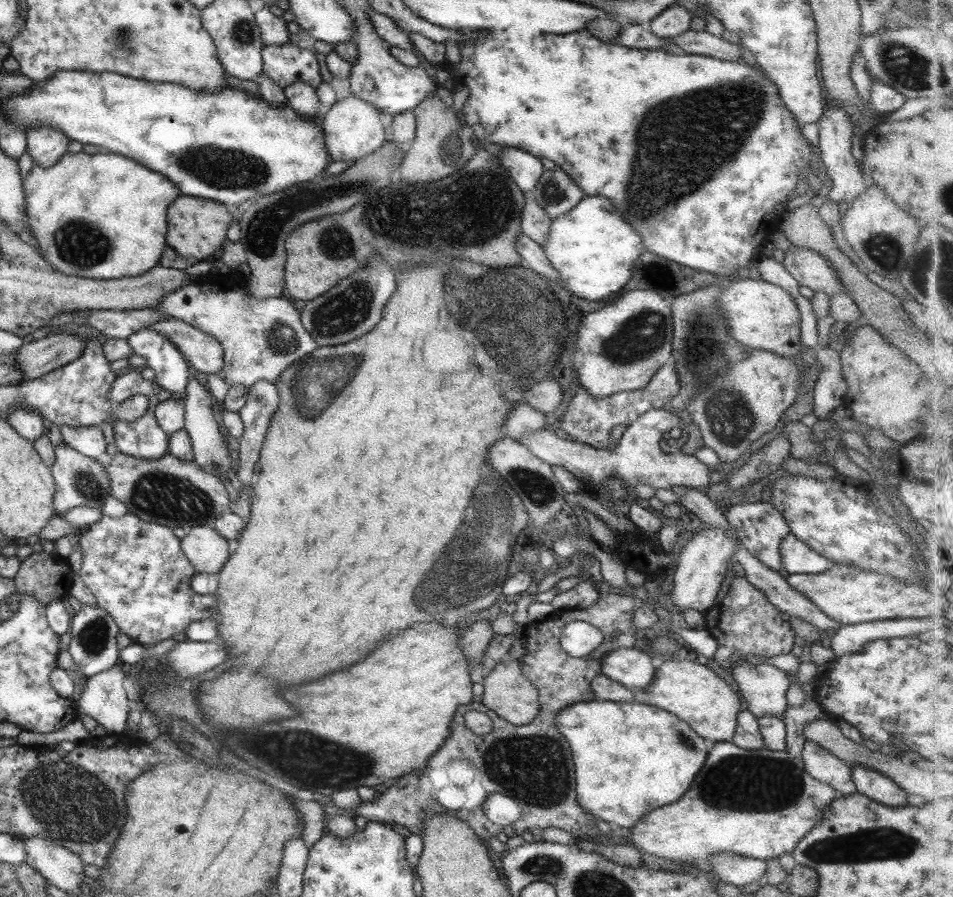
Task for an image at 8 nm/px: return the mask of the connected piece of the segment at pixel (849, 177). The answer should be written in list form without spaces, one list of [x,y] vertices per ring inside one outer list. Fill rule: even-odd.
[[[825,104],[823,115],[816,121],[816,124],[818,126],[817,151],[823,172],[826,173],[829,180],[827,198],[833,202],[841,200],[849,204],[868,187],[868,180],[860,172],[858,161],[851,155],[850,138],[854,134],[851,131],[852,124],[849,121],[849,115],[838,106]]]

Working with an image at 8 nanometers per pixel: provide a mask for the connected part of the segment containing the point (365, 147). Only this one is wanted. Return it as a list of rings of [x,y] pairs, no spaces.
[[[352,94],[343,100],[336,101],[326,109],[319,120],[319,125],[325,152],[330,160],[335,162],[337,160],[355,160],[377,150],[385,142],[379,115],[377,109]]]

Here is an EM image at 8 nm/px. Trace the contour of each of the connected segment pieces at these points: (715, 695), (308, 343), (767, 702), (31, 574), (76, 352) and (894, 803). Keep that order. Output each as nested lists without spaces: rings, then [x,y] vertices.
[[[689,660],[663,662],[653,671],[652,681],[641,691],[645,694],[645,705],[673,713],[701,739],[716,743],[729,741],[733,736],[736,716],[741,706],[738,694],[707,666],[693,664]]]
[[[238,275],[235,278],[224,278],[218,283],[212,284],[187,283],[164,294],[164,297],[161,297],[157,304],[152,306],[159,313],[163,313],[171,319],[185,322],[185,324],[200,330],[207,336],[212,336],[219,342],[222,348],[221,370],[206,376],[208,393],[219,403],[225,400],[228,390],[236,384],[242,384],[248,389],[258,380],[264,380],[274,385],[288,365],[299,360],[303,355],[309,354],[317,347],[311,336],[302,327],[300,313],[293,307],[291,299],[283,297],[254,299],[248,291],[247,284],[248,280]]]
[[[739,660],[728,665],[727,669],[731,672],[731,678],[737,682],[738,694],[745,700],[747,710],[758,719],[762,716],[781,717],[783,711],[788,708],[786,701],[786,690],[794,678],[788,677],[785,672],[777,670],[769,664],[745,664]]]
[[[36,551],[27,556],[23,562],[20,562],[20,569],[14,576],[15,588],[17,593],[24,593],[35,598],[44,607],[54,601],[62,601],[64,597],[68,597],[68,589],[70,588],[72,570],[69,569],[68,563],[63,557],[54,555],[53,553],[43,554]]]
[[[60,329],[53,330],[46,337],[23,343],[14,352],[14,366],[20,371],[20,381],[39,378],[75,360],[81,354],[84,340]]]
[[[852,764],[849,767],[851,780],[857,793],[889,808],[901,808],[912,801],[888,776],[862,764]]]

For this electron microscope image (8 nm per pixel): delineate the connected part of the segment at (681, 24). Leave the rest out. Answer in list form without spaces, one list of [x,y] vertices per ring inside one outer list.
[[[671,4],[651,19],[649,30],[658,38],[671,39],[683,35],[688,30],[690,22],[691,16],[682,6]]]

